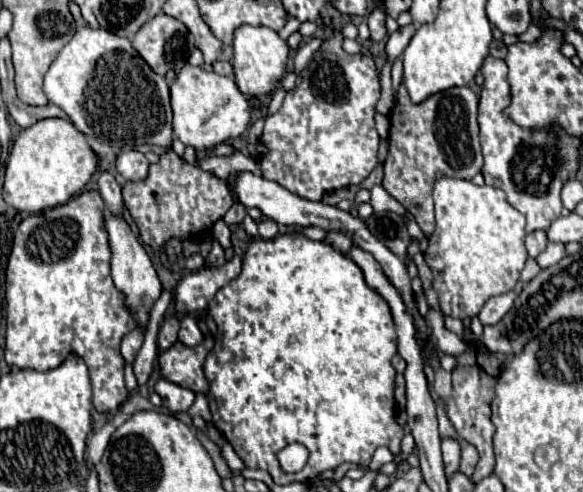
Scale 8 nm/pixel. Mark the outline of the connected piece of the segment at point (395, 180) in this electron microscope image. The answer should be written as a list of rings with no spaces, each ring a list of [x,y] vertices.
[[[401,84],[397,102],[389,114],[389,154],[385,160],[383,188],[401,202],[413,216],[423,234],[429,238],[435,228],[433,216],[433,182],[441,176],[471,180],[483,166],[477,124],[479,96],[467,88],[449,88],[429,96],[421,104],[413,104]]]

